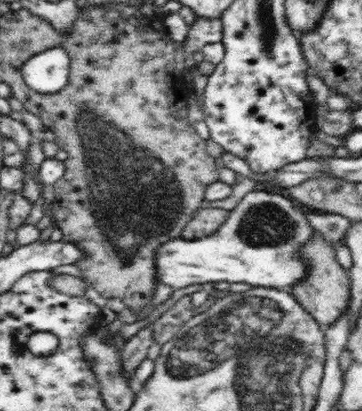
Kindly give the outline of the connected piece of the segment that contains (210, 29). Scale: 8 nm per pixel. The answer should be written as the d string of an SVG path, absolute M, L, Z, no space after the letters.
M196 16L194 24L189 27L187 39L182 43L185 57L194 60L196 52L205 44L214 44L214 42L222 42L222 21Z

